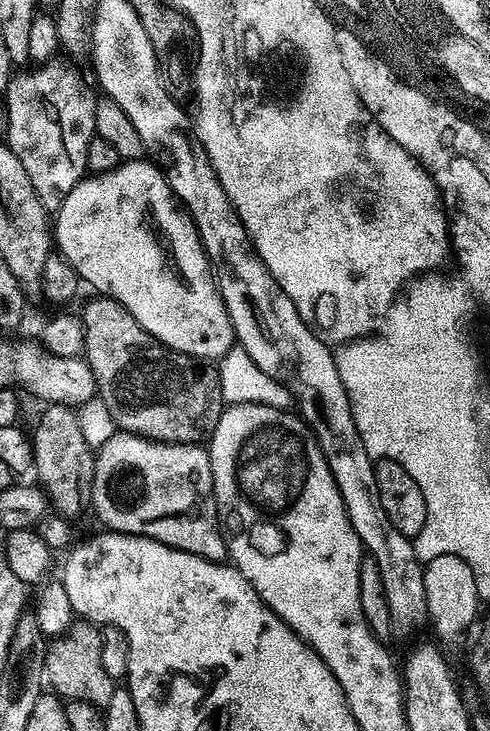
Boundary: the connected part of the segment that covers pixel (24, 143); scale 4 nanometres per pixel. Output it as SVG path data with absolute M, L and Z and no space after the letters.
M52 58L41 63L33 72L20 70L8 83L6 99L8 99L8 137L6 143L11 152L16 155L18 162L26 174L30 174L30 186L38 194L38 198L45 208L55 210L62 201L78 186L78 182L85 179L88 167L86 166L86 146L90 146L92 137L97 135L95 130L95 104L98 96L93 85L84 81L84 76L72 64L67 64L61 58Z

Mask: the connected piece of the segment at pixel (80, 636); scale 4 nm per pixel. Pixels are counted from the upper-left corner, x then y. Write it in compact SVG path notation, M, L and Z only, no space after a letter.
M76 622L62 636L47 645L44 653L44 674L51 691L65 701L81 700L97 706L110 702L118 687L106 674L104 638L101 629L91 622Z

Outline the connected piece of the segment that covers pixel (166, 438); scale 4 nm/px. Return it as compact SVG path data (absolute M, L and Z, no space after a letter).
M103 294L97 295L82 311L84 321L84 356L88 360L94 388L106 402L106 410L114 418L117 429L132 432L160 444L203 445L214 434L226 407L222 398L220 369L215 363L201 363L195 356L176 352L159 344L118 301Z

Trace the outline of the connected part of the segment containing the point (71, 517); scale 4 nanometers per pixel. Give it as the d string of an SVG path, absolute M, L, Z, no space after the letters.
M51 404L45 409L31 435L32 445L35 447L35 479L50 501L51 507L69 521L76 522L84 511L89 511L92 503L96 457L82 435L79 415L69 405Z

